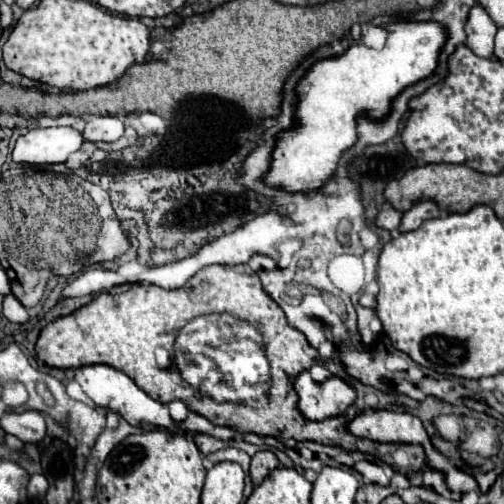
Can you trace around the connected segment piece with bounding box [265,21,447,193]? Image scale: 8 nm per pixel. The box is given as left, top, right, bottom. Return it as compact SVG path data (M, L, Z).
M395 21L381 25L389 31L387 43L383 49L369 49L369 47L349 47L343 55L325 59L315 63L303 77L297 87L299 103L297 103L297 127L279 135L277 147L273 151L271 171L267 175L267 185L285 187L287 191L305 191L311 193L323 187L335 173L339 157L357 141L357 115L367 113L371 119L381 119L389 113L391 101L399 95L405 87L429 77L437 67L437 55L445 43L445 29L433 21Z

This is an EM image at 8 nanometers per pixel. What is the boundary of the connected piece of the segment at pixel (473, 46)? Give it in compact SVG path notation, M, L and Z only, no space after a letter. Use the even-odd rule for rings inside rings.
M473 5L465 23L467 47L479 57L493 57L493 39L497 25L481 5Z

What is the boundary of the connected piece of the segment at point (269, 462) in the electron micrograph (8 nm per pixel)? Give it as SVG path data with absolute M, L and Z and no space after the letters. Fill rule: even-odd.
M257 451L251 457L251 469L249 469L249 477L253 485L259 485L277 467L279 467L279 461L271 451Z

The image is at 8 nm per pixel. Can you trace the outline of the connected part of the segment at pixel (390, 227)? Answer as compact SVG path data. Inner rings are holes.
M383 205L383 209L377 213L375 217L375 227L381 227L381 229L387 229L387 231L395 231L401 223L401 213L395 211L391 205Z

